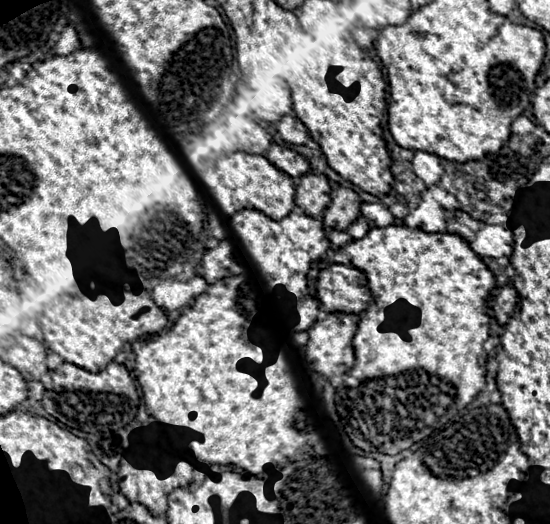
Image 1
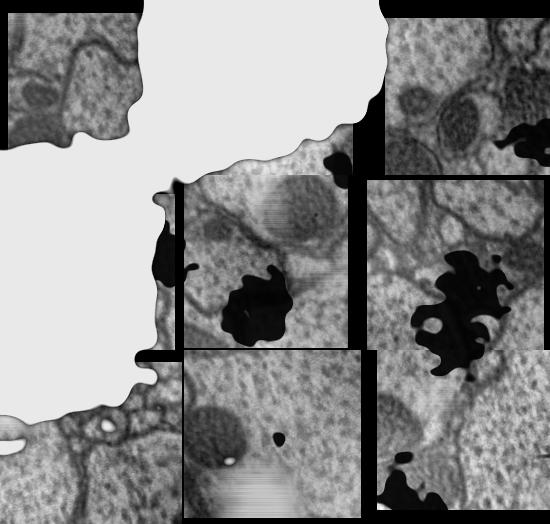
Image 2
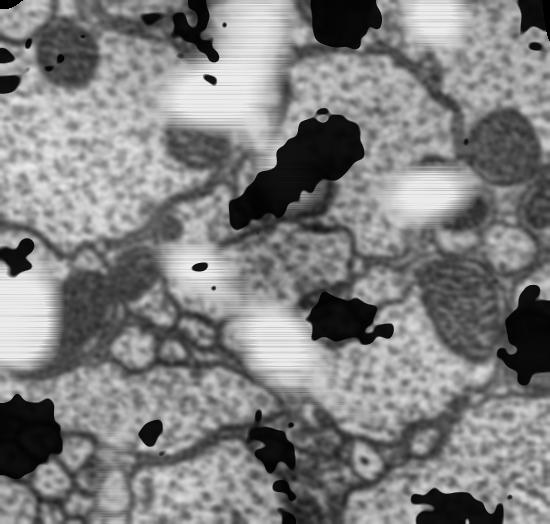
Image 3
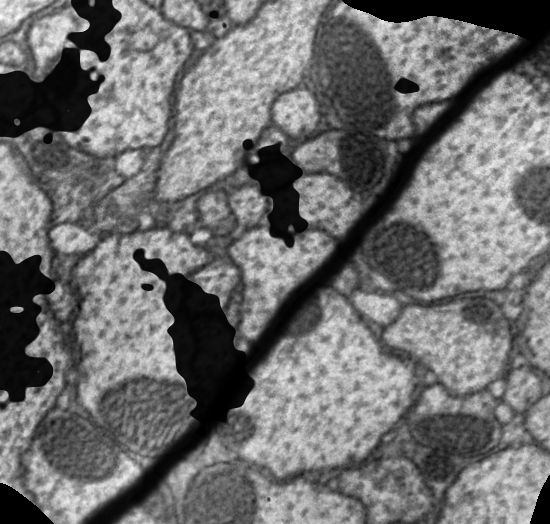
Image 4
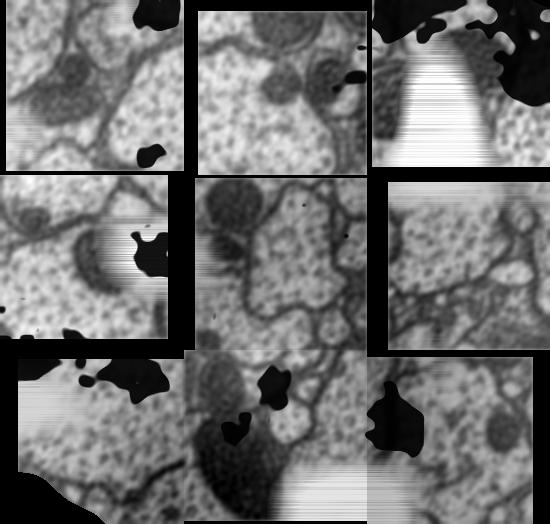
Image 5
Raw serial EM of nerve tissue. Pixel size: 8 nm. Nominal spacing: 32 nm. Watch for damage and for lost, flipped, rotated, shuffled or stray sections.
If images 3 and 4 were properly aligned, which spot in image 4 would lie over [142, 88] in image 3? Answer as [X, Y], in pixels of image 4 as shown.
[476, 236]

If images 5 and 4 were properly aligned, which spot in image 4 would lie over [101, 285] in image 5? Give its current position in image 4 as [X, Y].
[415, 232]

